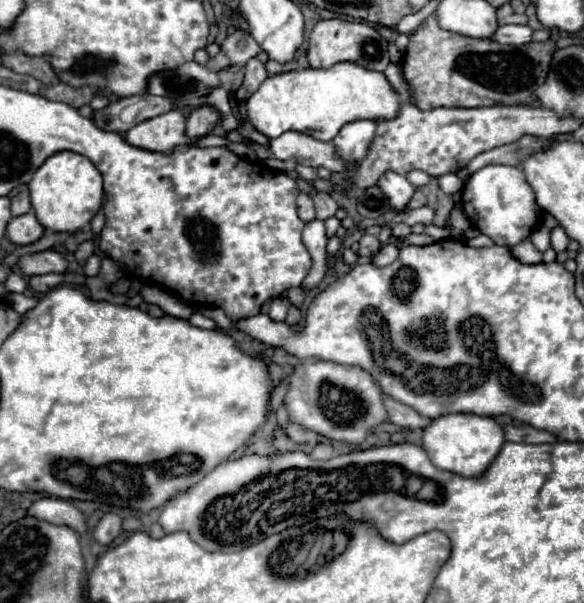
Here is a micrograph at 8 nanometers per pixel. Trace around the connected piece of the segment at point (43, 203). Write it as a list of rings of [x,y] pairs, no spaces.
[[[64,150],[52,154],[28,182],[32,210],[44,228],[54,232],[76,232],[90,224],[94,214],[100,210],[104,190],[98,168],[82,154]]]

